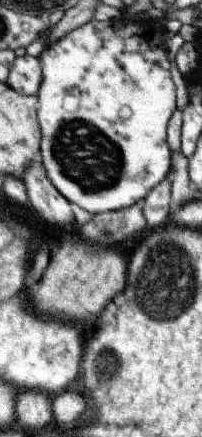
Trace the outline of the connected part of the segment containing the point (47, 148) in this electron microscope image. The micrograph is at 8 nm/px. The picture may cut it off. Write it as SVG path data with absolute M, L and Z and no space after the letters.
M93 19L46 47L39 57L45 74L38 94L43 166L71 202L94 215L125 210L146 199L173 171L168 128L176 113L177 90L166 36L162 22Z

